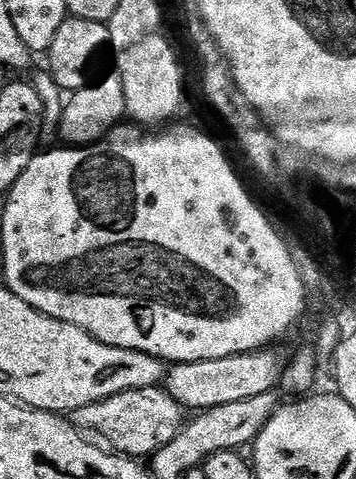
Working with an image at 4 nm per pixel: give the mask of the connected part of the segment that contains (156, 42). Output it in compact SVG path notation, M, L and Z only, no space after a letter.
M159 32L151 34L141 40L141 44L133 44L133 48L118 55L117 72L125 84L126 117L132 123L147 128L170 123L170 118L178 112L179 105L183 102L183 70L179 67L179 58L175 55L174 48L161 35Z

